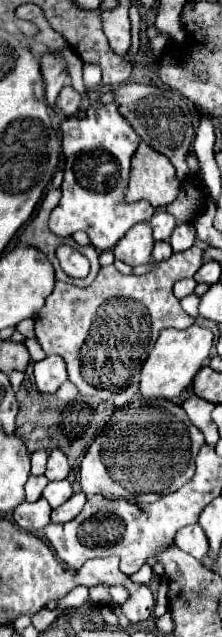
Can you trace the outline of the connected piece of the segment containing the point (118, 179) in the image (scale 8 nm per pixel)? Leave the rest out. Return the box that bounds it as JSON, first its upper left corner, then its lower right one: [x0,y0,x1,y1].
[49,104,155,252]

